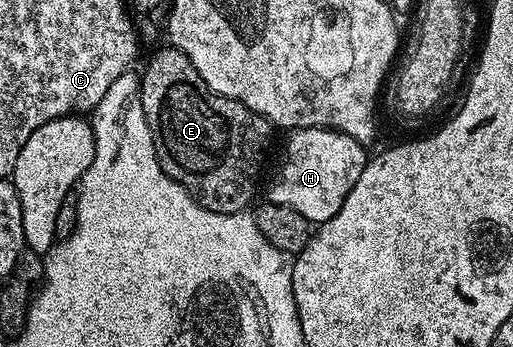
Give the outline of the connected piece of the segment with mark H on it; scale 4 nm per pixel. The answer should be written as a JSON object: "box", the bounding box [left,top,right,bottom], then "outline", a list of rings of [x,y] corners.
{"box":[265,129,369,223],"outline":[[[296,129],[288,132],[287,146],[283,149],[283,162],[265,193],[266,200],[293,207],[312,223],[333,219],[345,203],[345,195],[353,191],[361,171],[369,160],[364,142],[353,139],[336,129]]]}

